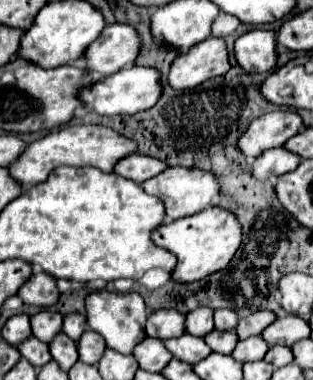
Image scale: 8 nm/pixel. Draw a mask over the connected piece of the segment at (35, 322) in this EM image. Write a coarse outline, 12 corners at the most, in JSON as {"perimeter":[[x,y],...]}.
{"perimeter":[[44,309],[30,317],[32,335],[50,343],[62,315]]}

